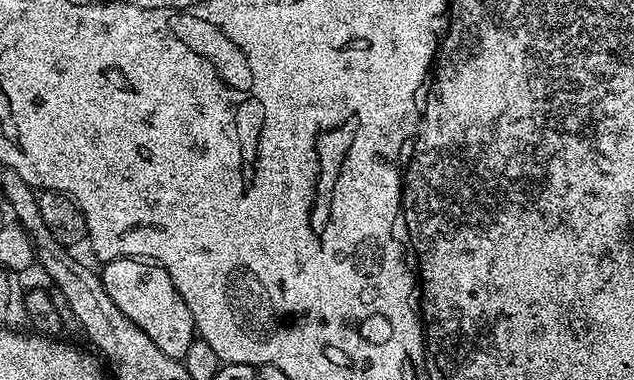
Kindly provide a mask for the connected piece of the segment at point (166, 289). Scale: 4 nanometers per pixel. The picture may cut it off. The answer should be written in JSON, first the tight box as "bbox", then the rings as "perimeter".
{"bbox":[102,257,197,359],"perimeter":[[[118,257],[102,268],[103,286],[109,291],[109,299],[113,299],[113,303],[117,303],[117,307],[121,307],[121,311],[125,311],[125,315],[165,351],[165,355],[182,359],[197,340],[195,320],[167,272],[154,261],[137,257]]]}

